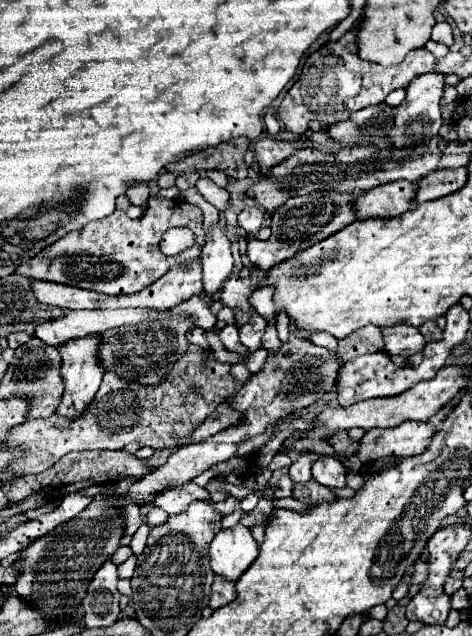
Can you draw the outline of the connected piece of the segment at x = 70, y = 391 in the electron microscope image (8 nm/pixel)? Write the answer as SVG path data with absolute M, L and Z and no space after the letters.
M89 335L85 339L75 339L75 341L69 341L69 343L63 343L59 347L59 353L61 353L61 375L63 375L63 383L65 383L65 389L63 389L63 397L61 397L61 403L57 407L57 415L63 415L67 419L77 419L79 415L83 415L83 411L87 411L91 399L95 397L99 385L101 385L101 379L103 379L103 369L101 369L101 363L97 359L97 351L99 351L99 337L95 335Z

